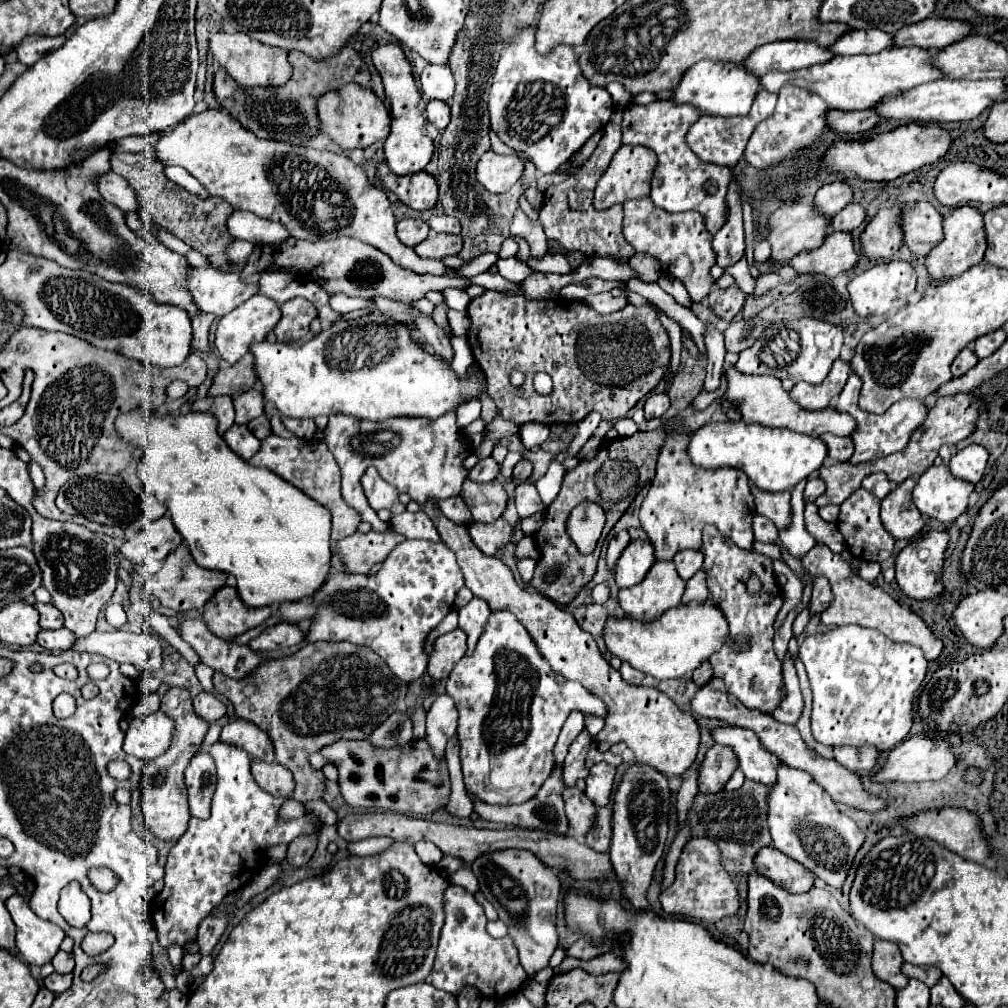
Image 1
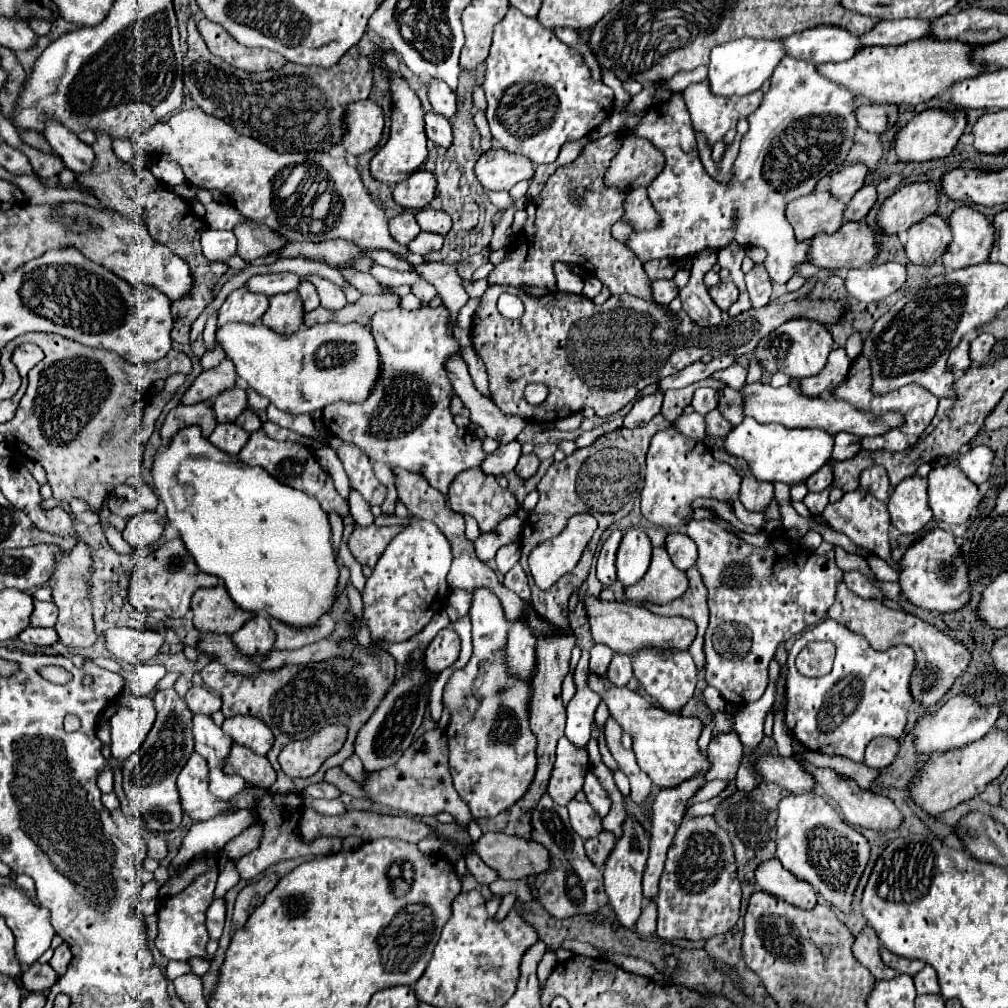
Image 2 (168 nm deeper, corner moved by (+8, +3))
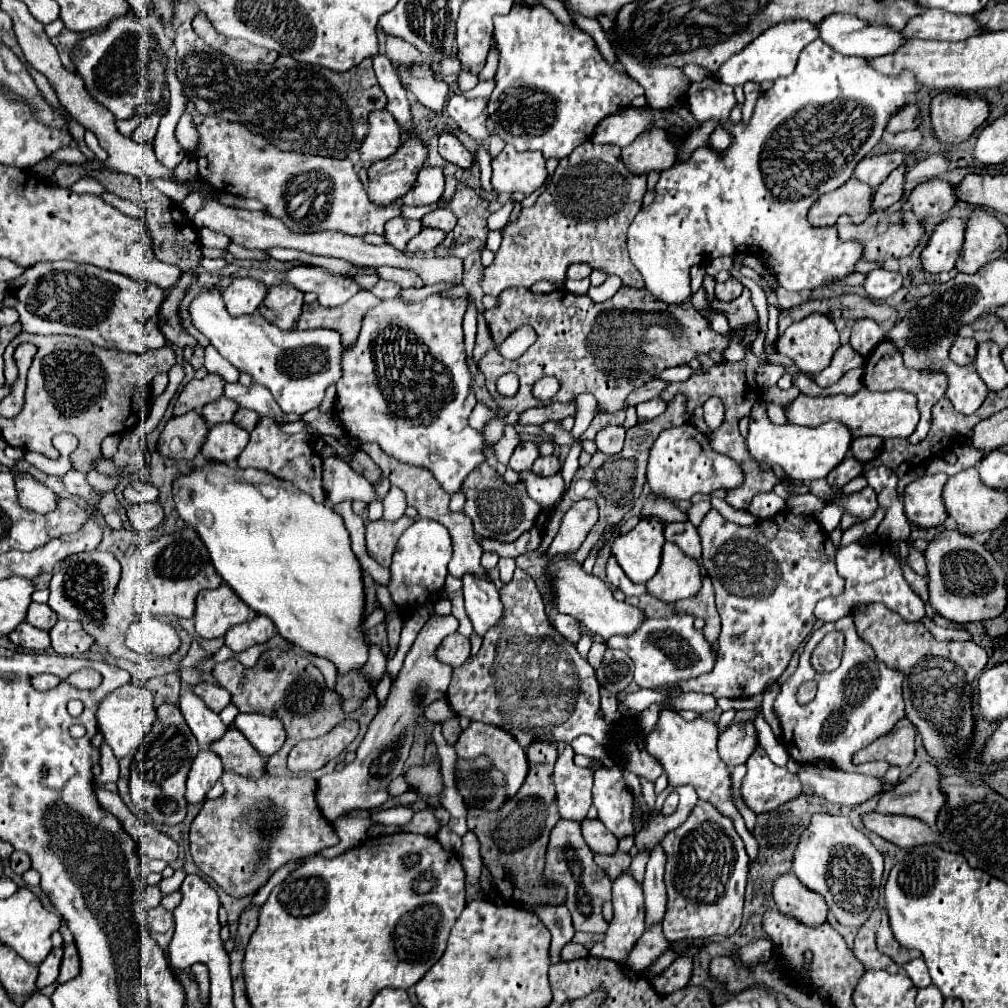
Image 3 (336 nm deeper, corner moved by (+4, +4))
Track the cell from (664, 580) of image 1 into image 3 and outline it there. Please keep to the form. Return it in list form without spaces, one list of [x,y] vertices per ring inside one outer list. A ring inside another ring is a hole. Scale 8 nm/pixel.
[[[664,543],[662,563],[658,573],[646,583],[652,597],[662,601],[680,601],[700,591],[700,567],[694,559],[684,555],[674,543]]]

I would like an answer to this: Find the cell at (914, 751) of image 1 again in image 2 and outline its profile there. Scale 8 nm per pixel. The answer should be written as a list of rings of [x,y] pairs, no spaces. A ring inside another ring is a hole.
[[[958,694],[950,698],[934,716],[920,718],[920,722],[914,728],[914,746],[918,754],[942,754],[950,748],[962,748],[970,742],[980,740],[982,736],[992,730],[1000,716],[1000,708],[996,704],[980,704],[972,694]]]

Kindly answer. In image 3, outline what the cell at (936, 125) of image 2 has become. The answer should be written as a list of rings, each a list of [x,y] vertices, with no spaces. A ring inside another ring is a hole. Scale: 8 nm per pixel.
[[[940,93],[930,105],[930,123],[936,139],[948,145],[966,141],[988,117],[988,103],[976,95]]]

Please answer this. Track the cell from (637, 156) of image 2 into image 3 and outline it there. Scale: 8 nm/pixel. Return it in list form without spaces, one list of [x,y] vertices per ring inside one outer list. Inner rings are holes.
[[[656,127],[636,137],[622,149],[622,161],[634,175],[648,175],[650,171],[664,171],[676,163],[676,149],[668,141],[666,131]]]

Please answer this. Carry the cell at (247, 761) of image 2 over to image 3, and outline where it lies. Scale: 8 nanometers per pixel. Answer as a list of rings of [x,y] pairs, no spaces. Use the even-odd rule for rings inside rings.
[[[230,725],[226,737],[216,741],[216,745],[212,745],[210,751],[214,751],[222,759],[224,771],[234,771],[250,779],[260,779],[266,775],[264,757],[256,753],[256,749],[234,725]]]

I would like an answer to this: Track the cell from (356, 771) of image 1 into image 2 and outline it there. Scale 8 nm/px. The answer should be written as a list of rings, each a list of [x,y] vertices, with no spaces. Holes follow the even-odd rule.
[[[434,728],[424,732],[410,750],[404,752],[404,756],[398,760],[398,764],[388,766],[380,772],[368,774],[368,782],[364,784],[364,790],[370,794],[374,802],[398,808],[402,812],[414,814],[414,816],[434,816],[438,812],[448,812],[454,816],[456,824],[460,828],[468,828],[472,822],[472,814],[468,806],[458,798],[452,776],[448,770],[448,740],[444,738],[442,728]]]

